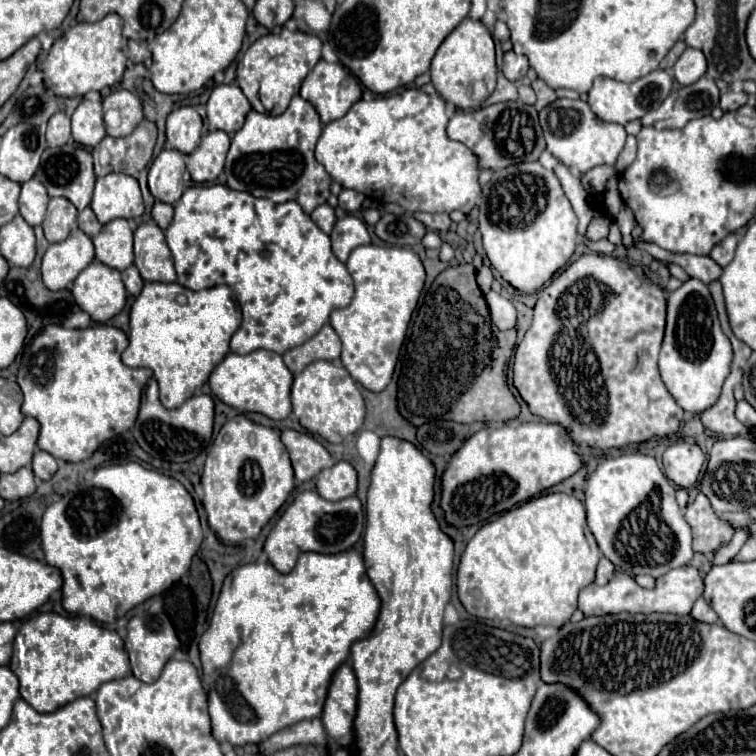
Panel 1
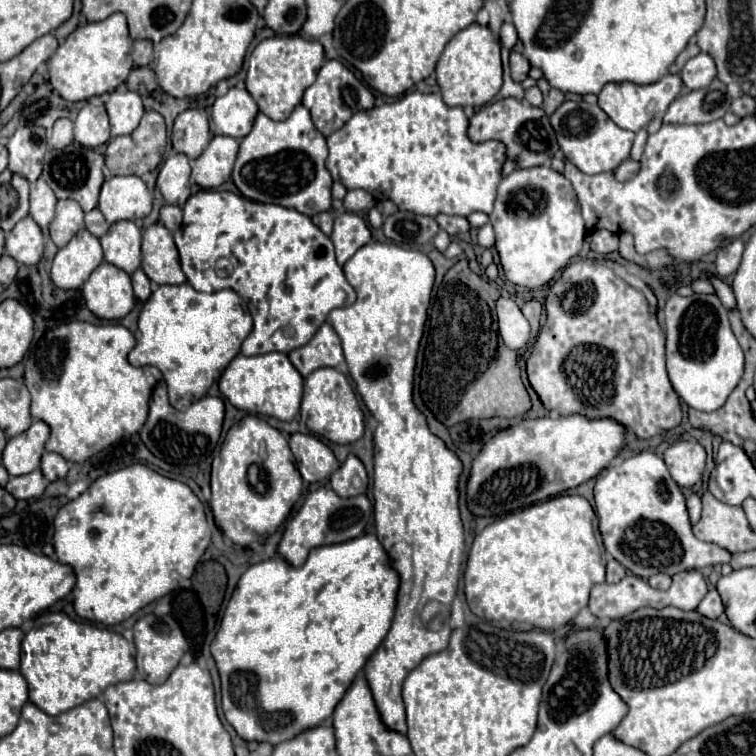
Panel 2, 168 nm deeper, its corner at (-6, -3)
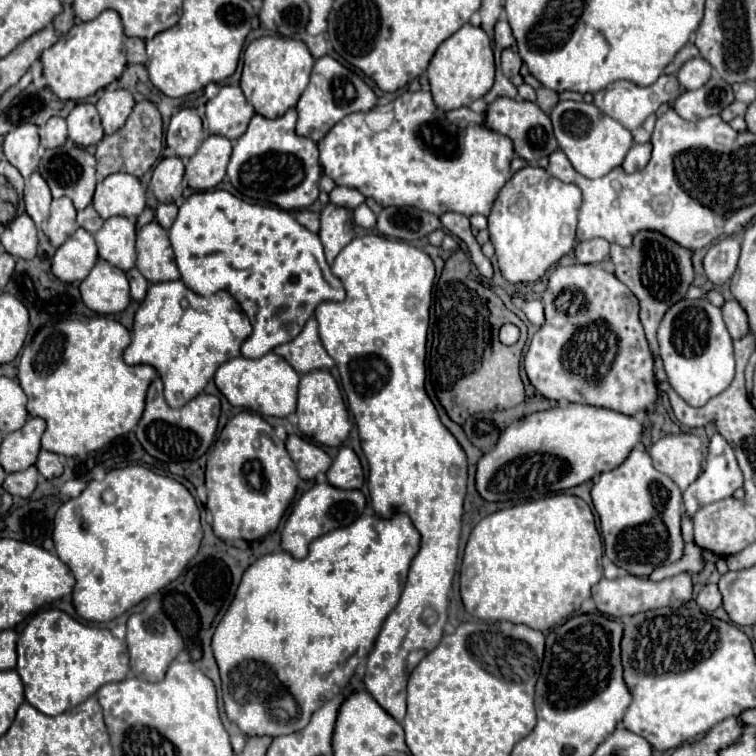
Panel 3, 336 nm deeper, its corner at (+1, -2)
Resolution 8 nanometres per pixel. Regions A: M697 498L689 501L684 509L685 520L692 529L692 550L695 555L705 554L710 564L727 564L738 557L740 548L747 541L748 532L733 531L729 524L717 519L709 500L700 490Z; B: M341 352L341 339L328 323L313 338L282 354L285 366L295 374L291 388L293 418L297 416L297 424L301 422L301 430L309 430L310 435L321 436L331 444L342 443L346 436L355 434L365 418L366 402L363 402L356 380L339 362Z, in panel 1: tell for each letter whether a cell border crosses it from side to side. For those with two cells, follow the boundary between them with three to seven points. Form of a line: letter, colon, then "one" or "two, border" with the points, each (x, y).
A: two, border (734, 531), (732, 536), (710, 558)
B: two, border (338, 362), (316, 359), (295, 374)

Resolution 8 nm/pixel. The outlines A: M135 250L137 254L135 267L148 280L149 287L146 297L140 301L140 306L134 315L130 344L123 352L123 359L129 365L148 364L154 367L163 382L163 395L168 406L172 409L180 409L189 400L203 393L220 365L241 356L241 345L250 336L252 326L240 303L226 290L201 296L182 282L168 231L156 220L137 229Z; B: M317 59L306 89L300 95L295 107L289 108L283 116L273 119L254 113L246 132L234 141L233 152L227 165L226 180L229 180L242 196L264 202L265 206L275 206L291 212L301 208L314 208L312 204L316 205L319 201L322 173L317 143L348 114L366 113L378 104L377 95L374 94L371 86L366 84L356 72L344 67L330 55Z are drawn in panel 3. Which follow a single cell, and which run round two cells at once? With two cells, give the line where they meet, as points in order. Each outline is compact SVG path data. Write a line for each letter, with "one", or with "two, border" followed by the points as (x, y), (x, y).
A: two, border (181, 279), (165, 281), (149, 283)
B: two, border (295, 107), (295, 130), (300, 135), (309, 137), (316, 143)

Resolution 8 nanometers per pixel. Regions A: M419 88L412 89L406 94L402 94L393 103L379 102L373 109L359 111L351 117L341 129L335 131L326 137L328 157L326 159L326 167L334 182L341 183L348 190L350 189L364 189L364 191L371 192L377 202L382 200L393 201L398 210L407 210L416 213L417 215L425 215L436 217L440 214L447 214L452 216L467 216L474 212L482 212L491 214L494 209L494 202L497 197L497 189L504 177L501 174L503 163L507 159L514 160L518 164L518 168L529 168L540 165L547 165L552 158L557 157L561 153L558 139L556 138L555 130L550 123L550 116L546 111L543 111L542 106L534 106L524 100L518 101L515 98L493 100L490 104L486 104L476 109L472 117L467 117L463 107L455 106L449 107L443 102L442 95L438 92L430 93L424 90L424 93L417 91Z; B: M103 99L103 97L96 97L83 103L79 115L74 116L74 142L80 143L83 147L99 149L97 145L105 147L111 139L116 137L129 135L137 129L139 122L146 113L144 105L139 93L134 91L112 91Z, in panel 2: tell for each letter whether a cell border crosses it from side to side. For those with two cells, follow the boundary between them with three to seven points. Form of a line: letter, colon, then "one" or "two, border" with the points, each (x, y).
A: two, border (470, 119), (467, 129), (469, 137), (477, 143), (491, 138), (500, 140), (508, 158)
B: two, border (105, 99), (103, 104), (109, 122), (109, 136), (111, 138)

